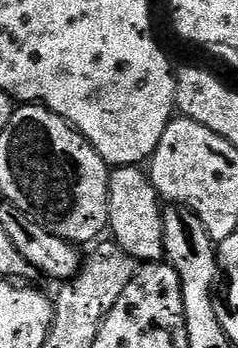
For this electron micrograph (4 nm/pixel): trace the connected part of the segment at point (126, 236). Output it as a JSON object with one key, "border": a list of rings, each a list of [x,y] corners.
{"border":[[[123,164],[109,173],[109,227],[112,243],[137,262],[165,260],[165,213],[153,180],[144,167]]]}

